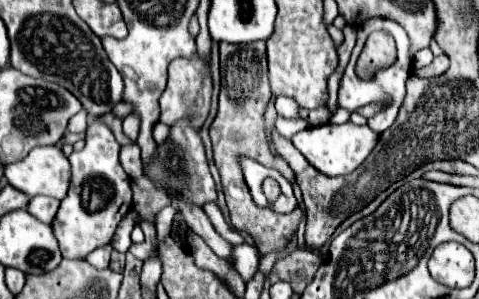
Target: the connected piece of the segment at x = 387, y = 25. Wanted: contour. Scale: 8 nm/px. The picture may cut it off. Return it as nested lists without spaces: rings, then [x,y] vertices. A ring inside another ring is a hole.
[[[372,17],[372,19],[366,19],[364,23],[358,25],[358,41],[356,41],[356,47],[352,51],[352,57],[350,57],[350,63],[342,75],[342,81],[340,81],[340,91],[338,91],[338,103],[340,107],[348,109],[350,113],[356,111],[358,107],[362,105],[368,105],[368,103],[382,103],[386,105],[386,129],[394,123],[396,115],[398,115],[398,109],[400,109],[400,103],[404,99],[404,83],[406,79],[410,77],[410,71],[412,71],[412,57],[410,57],[410,39],[404,31],[404,27],[400,27],[396,21],[390,21],[390,19],[382,19],[382,17]],[[372,31],[388,31],[394,39],[396,39],[396,47],[398,47],[398,61],[388,67],[388,69],[382,69],[378,71],[378,75],[372,79],[372,81],[362,81],[358,75],[354,75],[354,65],[356,65],[356,59],[362,51],[362,45],[366,41],[366,37],[372,33]]]

